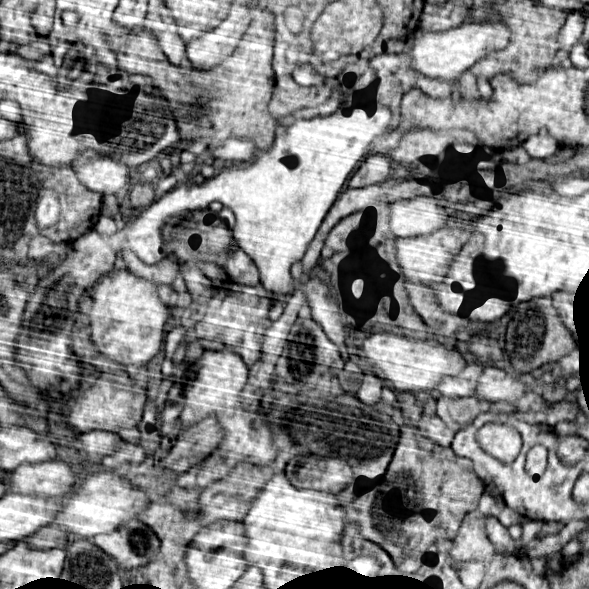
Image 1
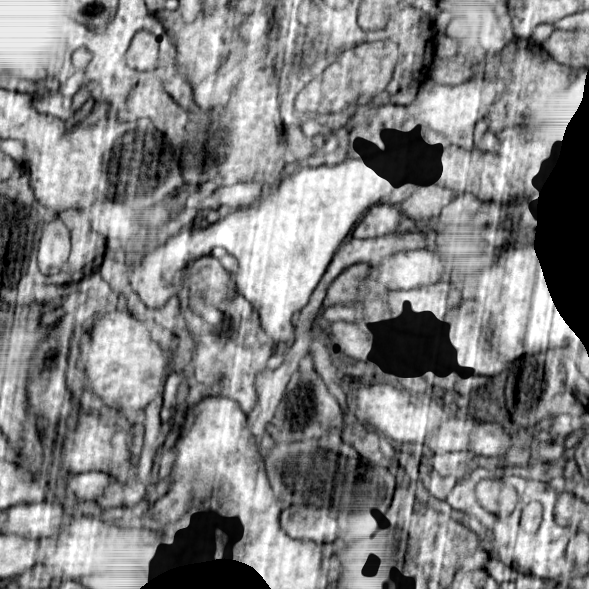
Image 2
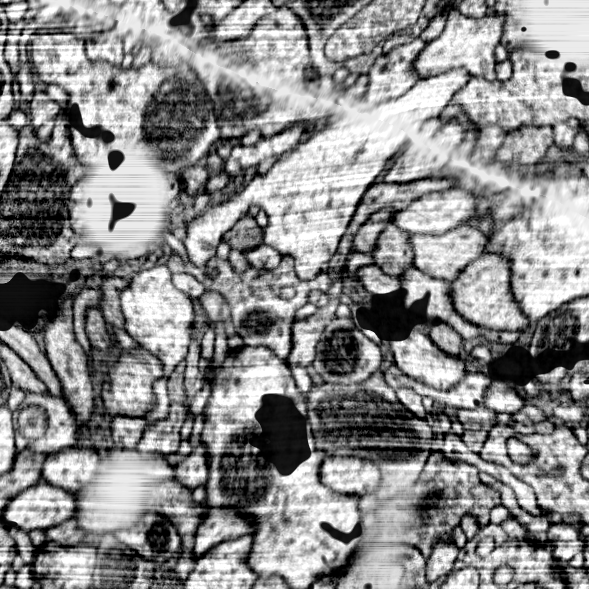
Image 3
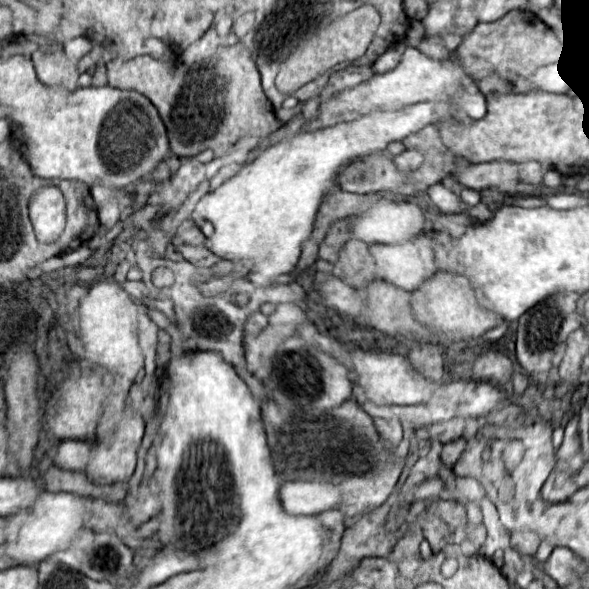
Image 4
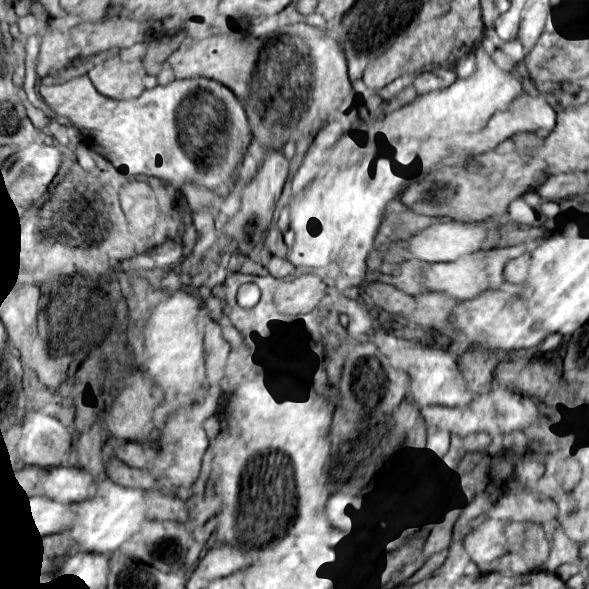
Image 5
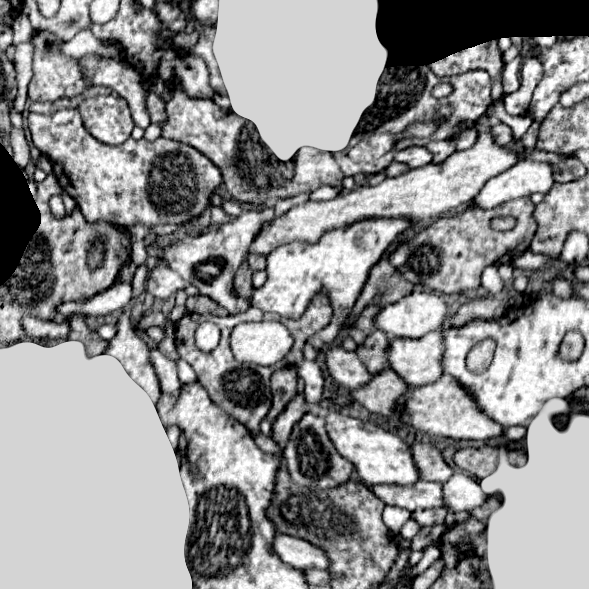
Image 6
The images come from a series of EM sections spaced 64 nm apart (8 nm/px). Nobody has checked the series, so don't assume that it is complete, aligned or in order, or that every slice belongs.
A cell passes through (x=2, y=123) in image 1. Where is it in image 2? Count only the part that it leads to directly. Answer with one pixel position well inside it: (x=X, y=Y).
(x=4, y=170)

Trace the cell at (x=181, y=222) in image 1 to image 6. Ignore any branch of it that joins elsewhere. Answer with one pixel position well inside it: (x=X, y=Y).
(x=243, y=284)

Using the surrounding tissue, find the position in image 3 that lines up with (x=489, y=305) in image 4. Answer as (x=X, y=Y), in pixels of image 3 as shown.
(x=513, y=304)

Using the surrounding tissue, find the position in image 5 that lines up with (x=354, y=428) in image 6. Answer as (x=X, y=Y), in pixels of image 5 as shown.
(x=401, y=349)

